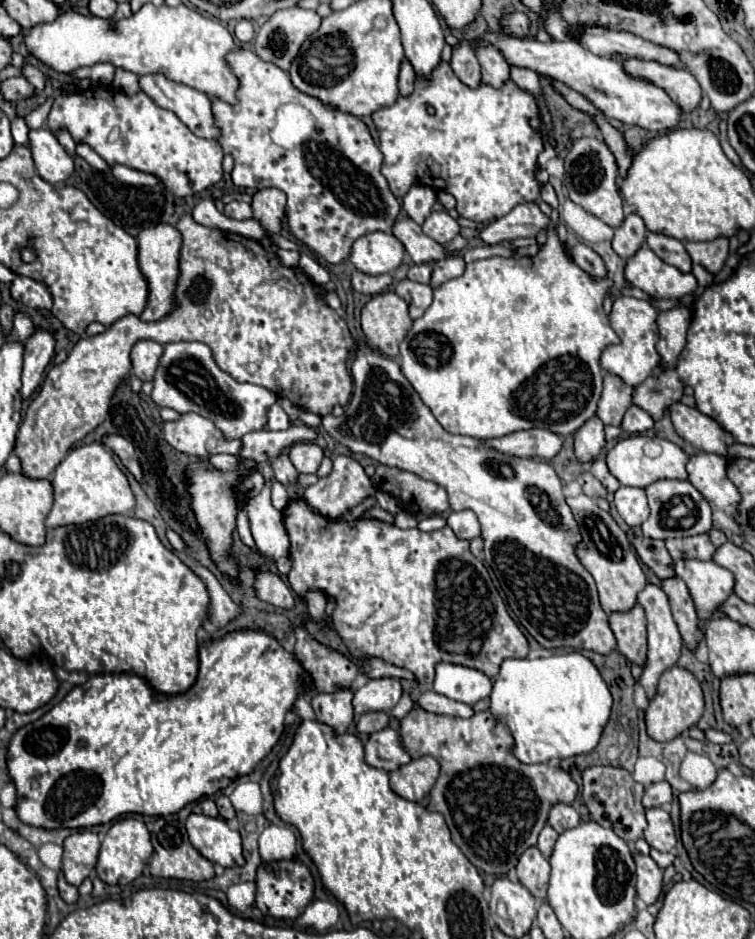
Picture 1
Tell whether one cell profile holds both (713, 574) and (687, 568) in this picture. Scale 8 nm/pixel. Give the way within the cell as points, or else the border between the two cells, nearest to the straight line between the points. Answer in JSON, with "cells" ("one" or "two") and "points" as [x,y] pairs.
{"cells":"one","points":[[697,569]]}

